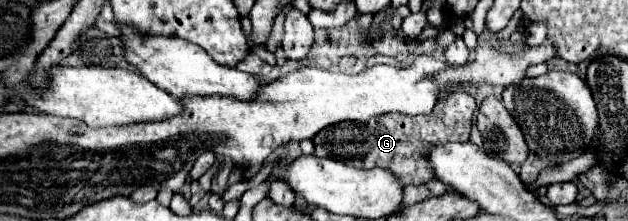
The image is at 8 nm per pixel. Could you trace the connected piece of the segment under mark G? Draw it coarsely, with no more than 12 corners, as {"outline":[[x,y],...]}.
{"outline":[[463,90],[431,114],[339,122],[315,156],[435,180],[429,146],[469,142],[477,104]]}

